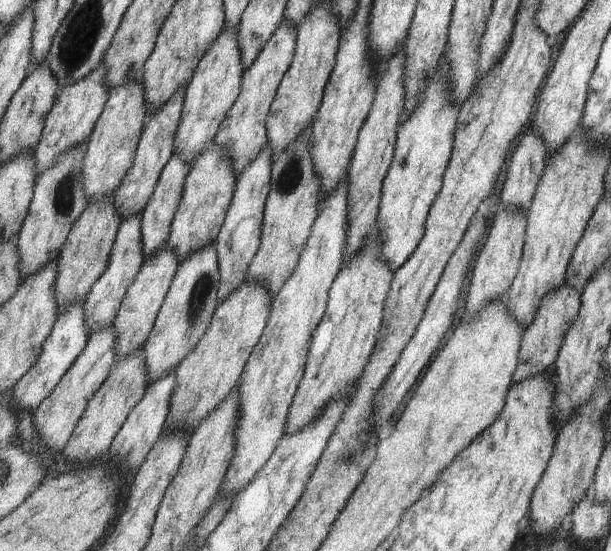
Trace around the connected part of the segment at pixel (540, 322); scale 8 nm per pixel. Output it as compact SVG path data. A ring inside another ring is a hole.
M567 283L557 292L551 292L544 298L538 317L523 334L519 365L514 373L515 384L522 384L524 381L543 374L549 365L553 365L558 360L559 352L566 341L567 332L578 319L581 307L582 295L575 288L570 288Z

